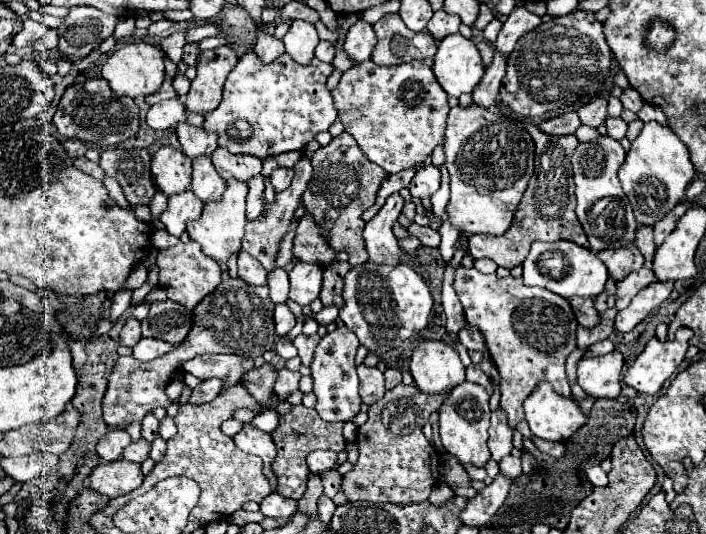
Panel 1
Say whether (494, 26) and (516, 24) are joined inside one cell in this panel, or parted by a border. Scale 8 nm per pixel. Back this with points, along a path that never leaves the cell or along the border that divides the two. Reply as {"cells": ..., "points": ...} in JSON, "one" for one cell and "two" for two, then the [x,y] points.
{"cells":"two","points":[[496,49],[497,36],[499,35],[499,32],[501,31],[503,24]]}

